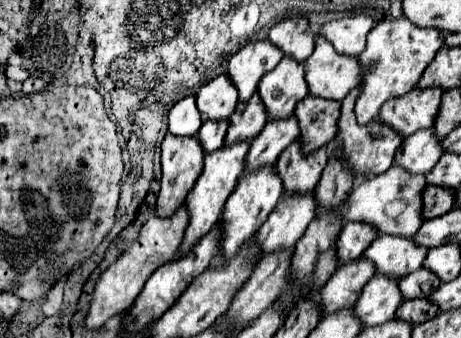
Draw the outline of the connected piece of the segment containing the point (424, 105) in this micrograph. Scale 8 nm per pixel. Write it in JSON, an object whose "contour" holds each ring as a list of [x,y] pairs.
{"contour":[[[414,89],[404,97],[392,97],[392,101],[380,109],[380,121],[396,129],[402,137],[428,129],[438,115],[442,93],[442,89]]]}

